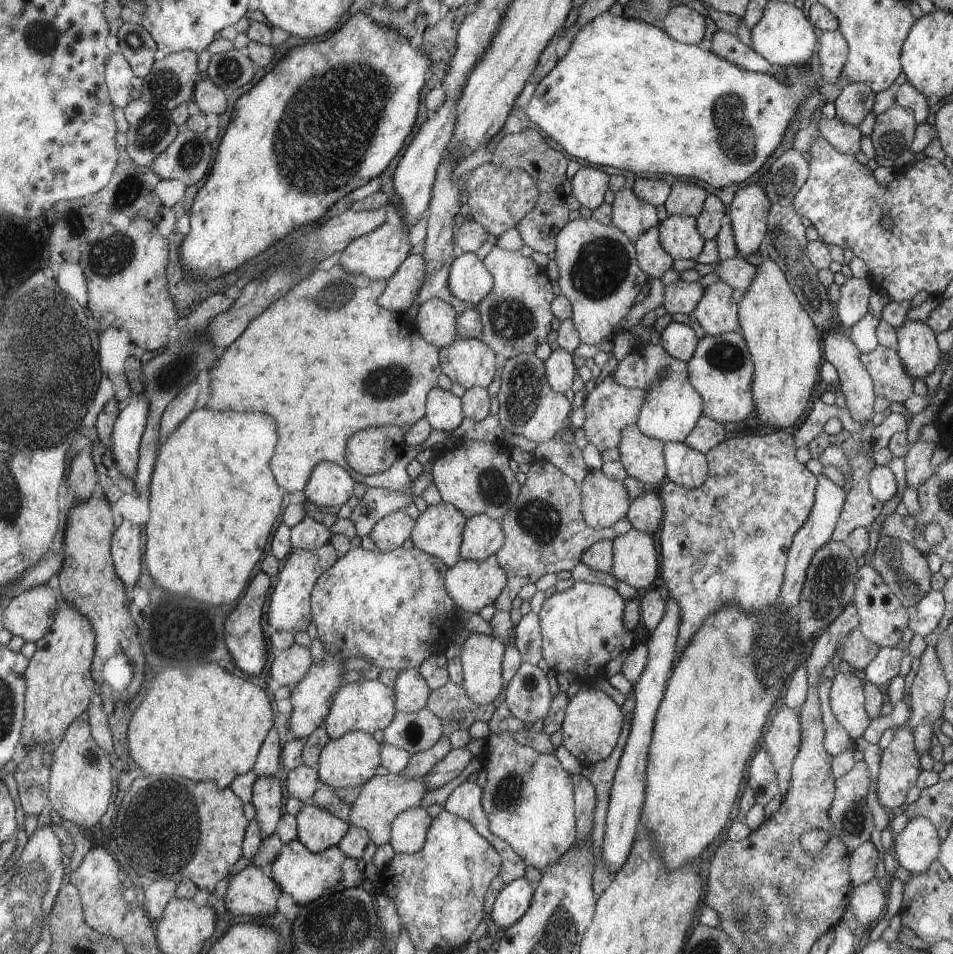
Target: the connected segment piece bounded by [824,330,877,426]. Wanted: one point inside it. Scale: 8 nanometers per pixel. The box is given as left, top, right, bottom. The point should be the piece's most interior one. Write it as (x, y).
(856, 384)

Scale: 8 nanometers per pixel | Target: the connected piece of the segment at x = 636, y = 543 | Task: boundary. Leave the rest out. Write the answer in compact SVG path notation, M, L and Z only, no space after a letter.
M632 527L613 540L612 575L637 590L648 590L658 578L658 552L649 534Z

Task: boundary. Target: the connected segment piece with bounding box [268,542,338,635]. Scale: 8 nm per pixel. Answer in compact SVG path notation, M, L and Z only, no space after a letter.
M330 542L316 550L291 549L290 558L286 560L284 568L277 574L276 586L270 596L270 608L268 608L268 624L274 629L290 634L307 632L310 624L310 590L314 588L316 581L326 570L336 564L336 549Z

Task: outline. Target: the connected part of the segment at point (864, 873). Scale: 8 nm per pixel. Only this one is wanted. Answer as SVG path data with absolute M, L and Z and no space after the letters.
M875 838L866 841L852 853L850 874L852 874L852 884L854 886L866 884L875 876L877 862L880 858L880 850L881 848Z

